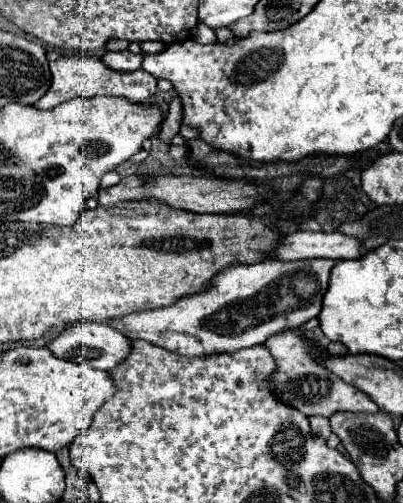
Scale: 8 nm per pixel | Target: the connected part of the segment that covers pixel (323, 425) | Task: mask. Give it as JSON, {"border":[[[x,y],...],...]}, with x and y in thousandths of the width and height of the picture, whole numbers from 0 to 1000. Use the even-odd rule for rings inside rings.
{"border":[[[777,827],[767,831],[772,835],[772,855],[777,863],[787,863],[792,871],[816,871],[821,863],[821,851],[816,851],[816,835],[801,831],[801,827]]]}

